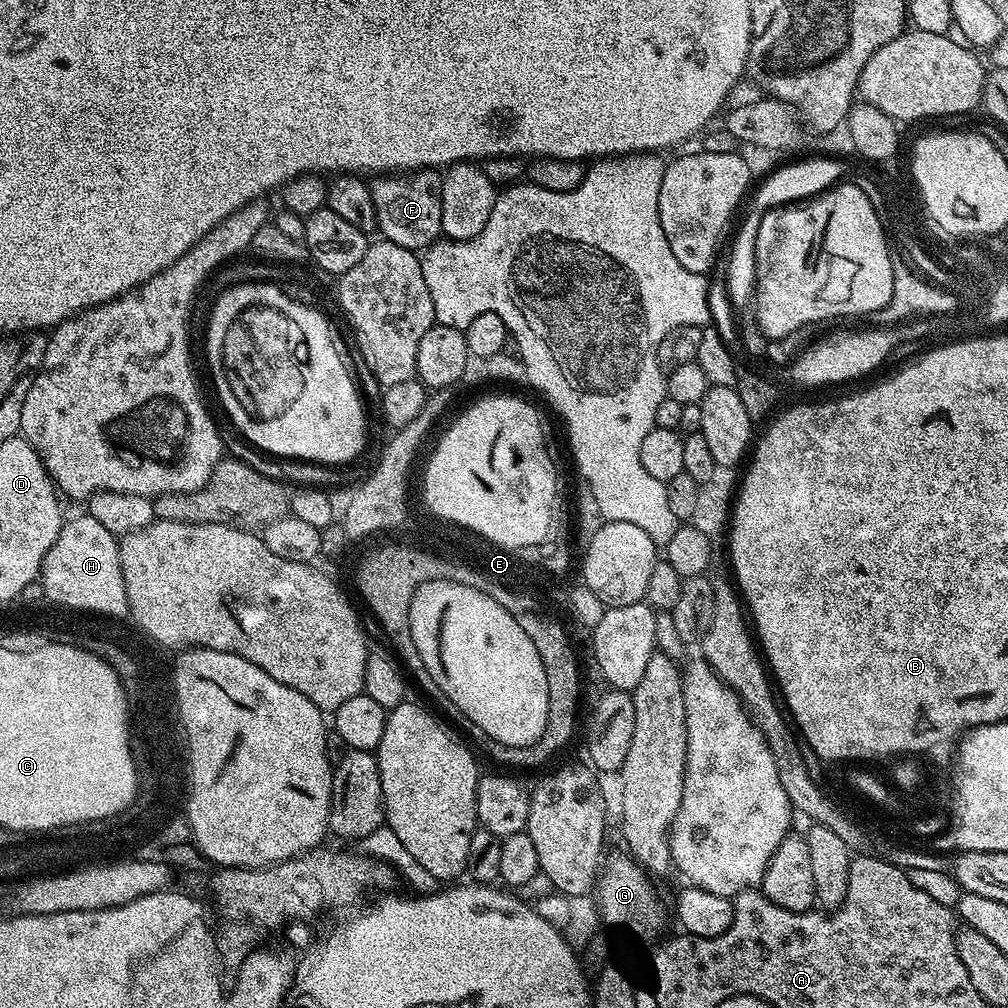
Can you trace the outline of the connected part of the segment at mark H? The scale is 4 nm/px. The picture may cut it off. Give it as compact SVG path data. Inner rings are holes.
M87 514L67 521L61 528L54 546L46 550L38 579L45 587L47 599L62 608L76 608L103 616L129 615L126 584L122 578L120 540L102 522Z

